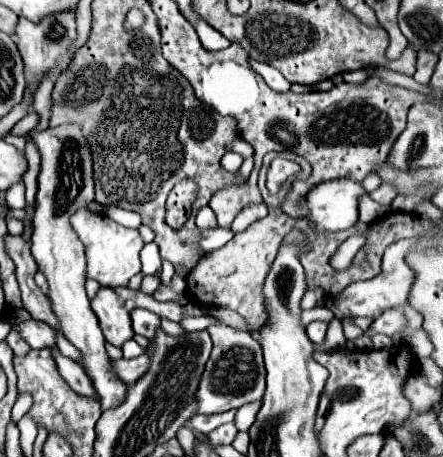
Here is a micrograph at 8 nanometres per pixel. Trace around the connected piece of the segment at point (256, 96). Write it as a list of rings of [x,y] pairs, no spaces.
[[[159,16],[159,26],[163,34],[163,58],[191,82],[195,96],[203,104],[209,104],[221,116],[235,116],[239,120],[241,138],[255,148],[255,168],[247,184],[227,186],[219,190],[209,202],[209,206],[217,214],[217,224],[223,228],[231,226],[235,214],[241,208],[253,202],[261,202],[257,174],[261,168],[261,160],[267,152],[281,148],[293,150],[311,164],[311,176],[307,180],[294,181],[280,207],[280,210],[290,217],[302,218],[305,216],[303,194],[311,186],[335,178],[363,180],[369,172],[375,172],[375,166],[387,160],[393,142],[405,130],[407,112],[411,104],[425,100],[425,94],[387,84],[377,76],[371,76],[365,84],[359,86],[337,84],[329,92],[275,92],[265,84],[261,76],[257,80],[255,70],[249,66],[249,54],[239,44],[231,44],[229,48],[219,52],[207,52],[201,48],[193,26],[183,16]]]

